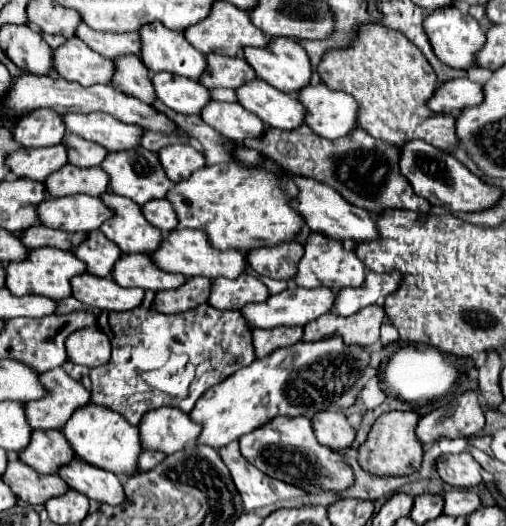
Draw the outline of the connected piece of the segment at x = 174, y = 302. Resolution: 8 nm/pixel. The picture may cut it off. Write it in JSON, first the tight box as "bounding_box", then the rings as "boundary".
{"bounding_box":[153,277,211,313],"boundary":[[[189,277],[185,285],[173,289],[173,291],[157,291],[153,299],[153,309],[159,313],[183,313],[189,311],[209,297],[211,279],[207,277]]]}

